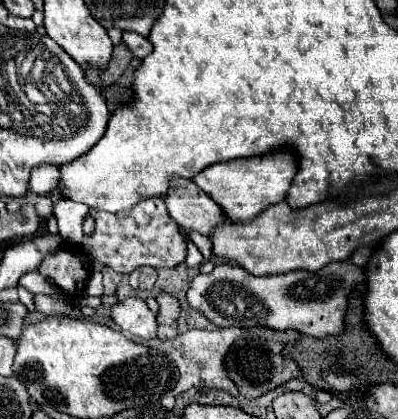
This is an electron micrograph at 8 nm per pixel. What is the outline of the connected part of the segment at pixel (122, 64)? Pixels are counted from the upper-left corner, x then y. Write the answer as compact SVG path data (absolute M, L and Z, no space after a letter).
M120 42L118 46L114 46L108 70L104 70L104 74L100 74L100 78L106 80L106 86L114 84L128 70L130 60L132 60L132 52L128 50L128 46L124 42Z

